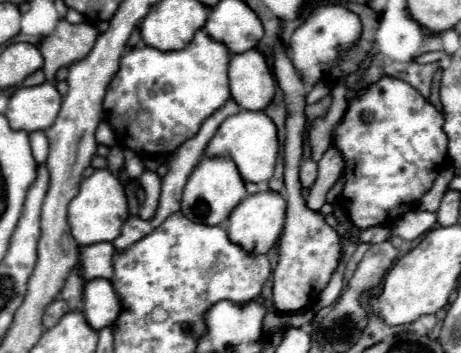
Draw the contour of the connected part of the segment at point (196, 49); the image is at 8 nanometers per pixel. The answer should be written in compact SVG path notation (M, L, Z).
M204 28L196 32L196 36L182 48L182 50L172 50L172 52L160 52L150 46L138 46L128 50L122 60L120 60L120 70L112 78L106 98L104 98L104 112L110 122L110 126L118 132L124 144L128 144L134 152L142 156L168 156L174 152L184 140L192 138L200 124L214 114L228 98L230 98L230 88L228 88L228 62L230 62L230 52L224 48L224 44L216 44Z

